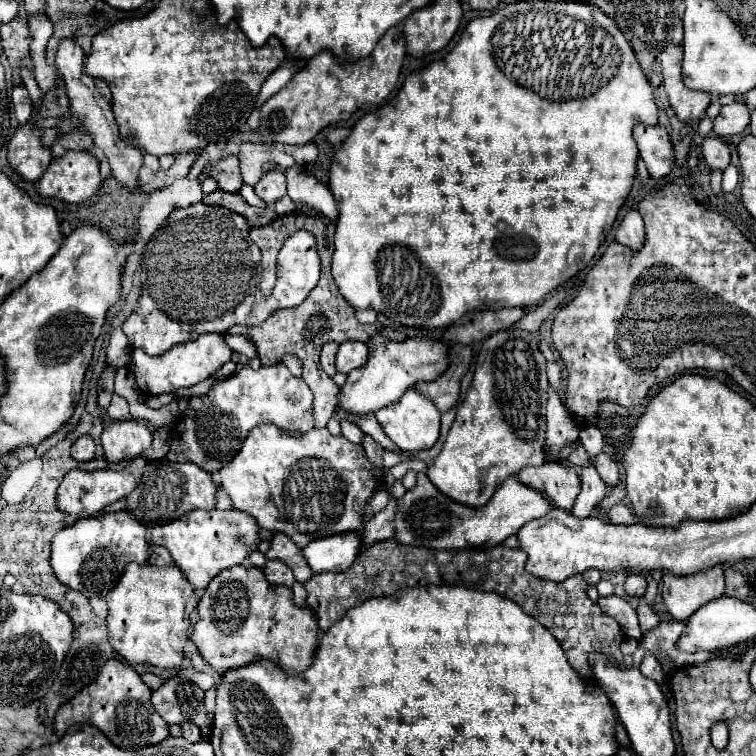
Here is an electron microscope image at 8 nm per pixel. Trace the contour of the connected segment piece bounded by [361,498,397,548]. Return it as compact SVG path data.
M391 498L389 506L381 512L377 512L363 528L363 538L361 538L361 546L367 548L375 542L383 542L383 540L391 540L393 538L393 512L395 512L395 498Z

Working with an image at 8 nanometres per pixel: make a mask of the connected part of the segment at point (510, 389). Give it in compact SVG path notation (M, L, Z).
M501 330L483 340L477 356L475 378L467 396L457 406L457 416L445 438L441 454L429 466L429 480L449 498L459 504L479 508L487 504L499 484L517 476L525 466L541 466L547 462L545 454L545 404L547 404L547 372L545 358L539 352L537 338L525 330Z

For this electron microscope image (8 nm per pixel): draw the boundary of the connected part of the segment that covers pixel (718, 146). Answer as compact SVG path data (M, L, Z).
M717 136L705 138L701 144L701 152L703 152L703 158L711 170L725 170L731 164L729 146Z

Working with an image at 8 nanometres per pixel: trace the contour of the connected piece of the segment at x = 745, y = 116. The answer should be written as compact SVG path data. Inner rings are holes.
M731 102L721 108L721 114L715 118L713 132L717 136L735 136L745 132L749 126L749 110L743 102Z

